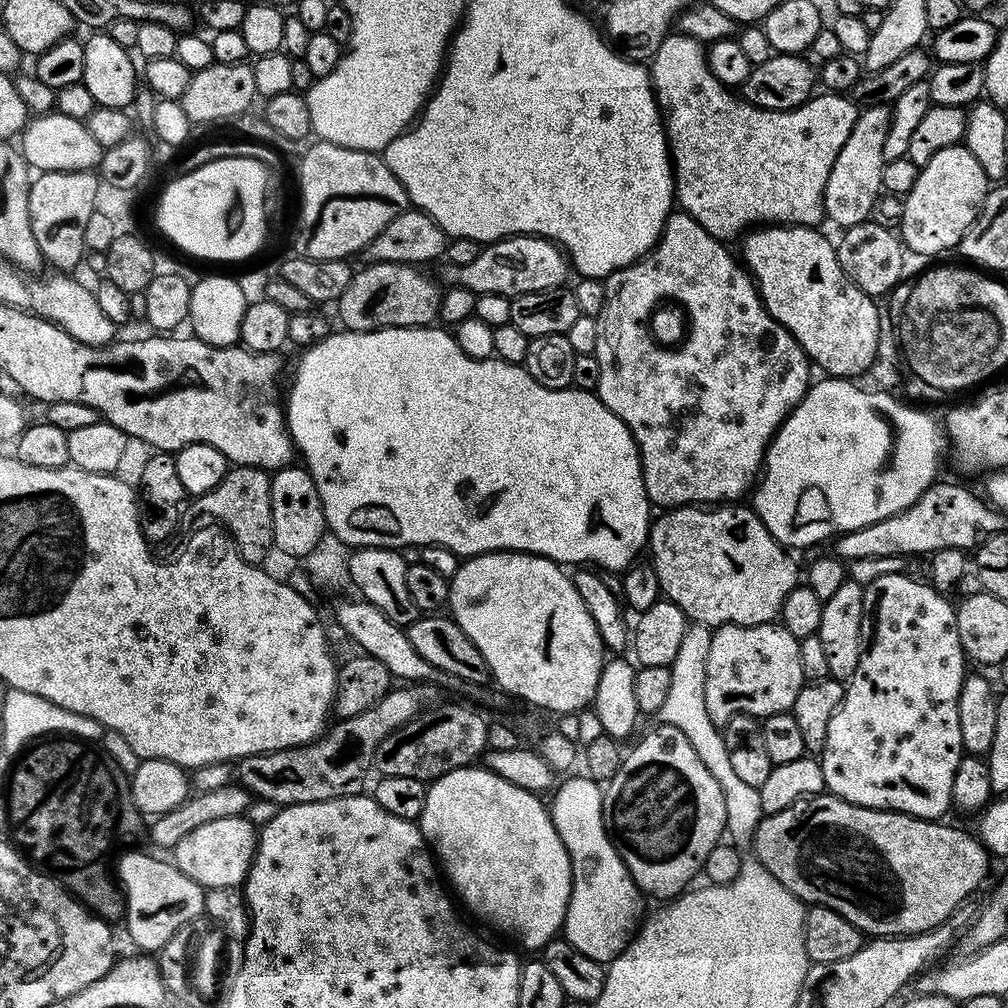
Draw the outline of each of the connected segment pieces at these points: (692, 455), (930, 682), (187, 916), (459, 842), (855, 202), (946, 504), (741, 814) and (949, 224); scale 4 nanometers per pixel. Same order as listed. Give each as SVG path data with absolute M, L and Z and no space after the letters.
M676 210L664 223L660 241L643 260L616 269L604 280L606 302L602 306L602 314L596 317L598 346L594 353L602 370L602 378L598 378L595 395L599 396L600 401L630 430L640 452L645 497L656 504L664 504L660 506L665 509L681 506L719 506L725 502L739 501L739 496L747 497L762 471L768 443L783 426L785 418L798 406L798 402L802 402L810 387L808 356L799 342L768 313L760 291L756 289L755 280L743 263L728 253L728 248L727 243L716 240L709 232L702 230L702 226L698 226L698 222L694 222L694 218L687 212Z
M904 572L882 574L882 578L874 578L874 582L867 584L864 590L865 609L871 610L866 624L870 635L866 640L866 647L862 658L858 662L858 670L854 670L854 678L846 682L844 697L834 714L830 718L830 730L826 730L826 746L819 752L818 759L824 775L824 787L833 796L863 808L884 808L887 812L905 812L908 816L917 816L920 820L939 821L953 807L952 791L954 790L954 770L958 770L958 762L965 756L962 746L962 726L958 726L958 694L962 690L962 682L966 675L966 657L964 647L958 638L956 625L956 608L949 597L923 579L915 580Z
M128 852L120 860L118 880L124 890L126 901L126 921L128 920L128 936L137 944L139 951L144 954L159 953L170 942L180 927L186 926L191 920L204 916L205 889L194 882L186 874L182 874L175 863L155 860L144 852Z
M469 766L459 768L453 772L448 772L445 776L439 776L438 779L428 784L428 793L426 794L426 806L422 810L419 818L420 831L423 832L425 840L428 841L428 847L432 849L443 875L452 879L452 884L456 887L455 895L465 900L478 915L484 920L489 920L496 928L501 928L508 936L520 940L524 948L543 949L549 940L553 939L564 927L564 915L568 909L568 899L572 893L572 859L566 854L562 842L556 833L556 827L552 825L552 818L549 809L546 807L539 795L535 792L527 792L510 782L506 778L498 778L498 774L489 772L484 766Z
M887 104L864 108L858 122L854 122L854 130L850 130L850 138L846 138L842 150L838 150L838 158L834 158L834 170L830 170L830 178L826 178L824 214L842 229L869 219L873 215L872 207L875 209L881 199L884 147L891 121L892 109Z
M932 484L906 510L835 537L835 555L845 562L851 562L862 558L911 558L915 552L931 554L943 548L975 549L986 534L1002 532L1006 528L1005 513L977 496L960 484Z
M689 623L682 644L678 648L676 660L670 665L670 690L658 716L663 723L674 726L682 730L682 734L686 734L690 746L694 746L694 754L702 758L702 766L706 766L706 770L714 774L714 782L722 786L722 798L726 802L727 835L731 843L748 846L751 845L752 836L766 813L762 810L760 790L754 786L746 786L746 781L738 778L738 773L730 763L730 750L726 750L724 733L712 721L706 710L706 654L710 654L712 633L713 629L706 624Z
M963 143L938 150L920 169L914 186L903 197L904 209L898 219L898 235L909 253L936 256L959 245L969 226L976 221L990 191L988 175L978 166L974 154Z

